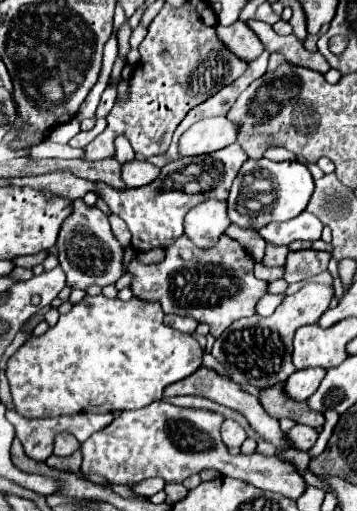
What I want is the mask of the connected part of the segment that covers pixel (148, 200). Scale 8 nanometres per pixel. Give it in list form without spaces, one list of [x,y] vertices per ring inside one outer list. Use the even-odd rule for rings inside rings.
[[[232,143],[216,153],[176,159],[162,167],[158,179],[144,187],[136,189],[116,189],[106,183],[94,183],[100,197],[106,201],[112,213],[122,217],[132,233],[132,249],[138,253],[146,247],[162,247],[166,249],[172,245],[180,235],[184,235],[184,215],[206,199],[226,201],[232,181],[236,179],[240,167],[248,161],[246,153],[240,149],[238,143]],[[186,185],[198,185],[198,193],[186,193]]]

